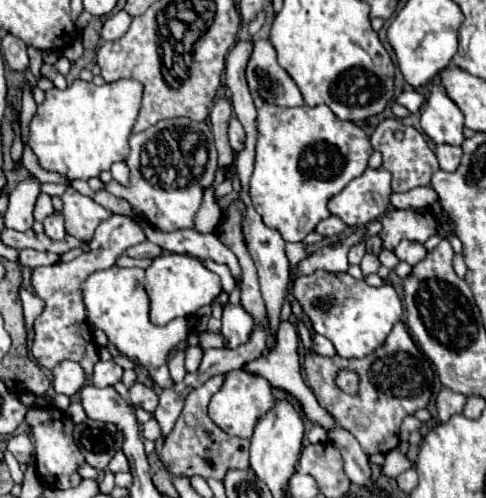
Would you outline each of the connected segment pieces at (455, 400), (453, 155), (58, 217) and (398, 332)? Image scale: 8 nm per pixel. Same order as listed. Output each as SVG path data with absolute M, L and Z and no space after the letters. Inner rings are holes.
M442 388L438 398L436 398L436 408L438 408L438 418L440 422L448 422L454 414L462 414L466 404L466 396L452 392L450 388Z
M436 146L436 158L440 162L440 168L446 172L454 172L460 166L460 158L462 158L462 148L460 146Z
M56 212L54 216L48 216L44 222L44 234L50 238L50 240L62 240L66 236L66 230L64 230L64 218L60 212Z
M398 322L386 342L372 356L366 356L362 360L346 360L340 356L324 358L306 352L304 372L318 404L334 418L338 426L348 430L360 442L366 456L372 456L376 452L386 454L400 444L398 436L404 416L408 412L412 416L416 410L426 408L434 386L434 370L430 366L430 360L418 350L404 322ZM342 368L352 370L360 376L356 396L346 394L336 386L336 376Z

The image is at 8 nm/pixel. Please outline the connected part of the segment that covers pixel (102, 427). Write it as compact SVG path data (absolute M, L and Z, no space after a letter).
M86 420L74 426L74 442L88 460L90 466L98 470L106 470L112 456L120 450L124 436L120 436L118 428L112 424L102 424L94 420Z

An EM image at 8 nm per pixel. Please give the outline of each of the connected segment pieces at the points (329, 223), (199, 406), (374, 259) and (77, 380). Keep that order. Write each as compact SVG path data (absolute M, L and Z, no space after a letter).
M330 216L326 220L322 220L318 226L316 226L316 232L320 232L322 236L340 236L344 230L348 230L350 226L344 224L338 216Z
M212 376L206 384L192 390L186 396L184 410L174 426L174 430L164 438L160 448L160 458L168 466L170 474L174 476L202 476L202 478L216 478L222 480L228 468L248 468L248 440L228 436L220 430L208 416L208 398L212 398L224 384L224 376Z
M366 254L366 256L362 258L362 262L360 262L360 268L362 268L364 276L374 274L374 272L380 268L380 260L378 260L378 256L374 256L374 254Z
M72 360L60 362L52 370L52 374L54 374L52 384L58 394L74 396L86 384L86 372L82 370L82 366L78 362L72 362Z

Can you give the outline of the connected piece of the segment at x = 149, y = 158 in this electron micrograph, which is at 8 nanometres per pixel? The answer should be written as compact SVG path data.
M188 118L162 120L152 128L130 136L130 156L126 164L130 168L130 186L124 188L112 180L106 184L108 192L126 198L152 226L164 232L192 228L204 190L212 186L218 170L212 130L206 122Z

